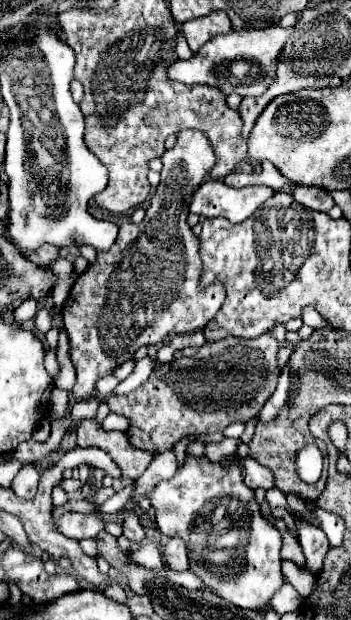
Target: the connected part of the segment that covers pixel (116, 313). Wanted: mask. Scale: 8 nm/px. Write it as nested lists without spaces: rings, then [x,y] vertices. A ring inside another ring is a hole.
[[[180,130],[176,134],[174,148],[162,154],[162,180],[156,194],[150,200],[146,216],[140,224],[126,222],[120,228],[120,236],[112,250],[98,252],[96,260],[76,278],[70,296],[62,308],[64,328],[70,338],[70,358],[76,368],[78,380],[72,388],[76,398],[96,396],[96,380],[108,376],[114,366],[130,360],[130,356],[142,346],[158,346],[166,336],[172,334],[192,334],[202,330],[202,326],[220,310],[226,294],[220,284],[212,284],[204,290],[198,288],[200,276],[200,256],[198,256],[198,236],[192,234],[186,224],[188,206],[192,200],[192,190],[212,172],[216,164],[216,152],[212,144],[200,130]]]

